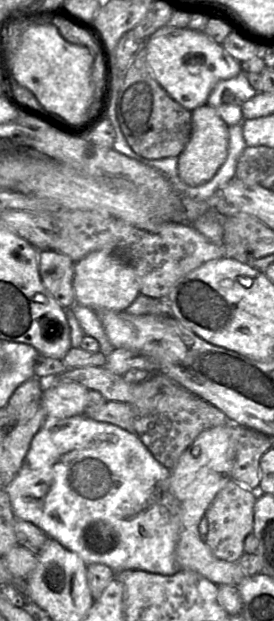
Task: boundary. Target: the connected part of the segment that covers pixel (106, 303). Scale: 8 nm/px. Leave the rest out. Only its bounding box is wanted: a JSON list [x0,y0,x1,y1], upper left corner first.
[73,251,140,311]

